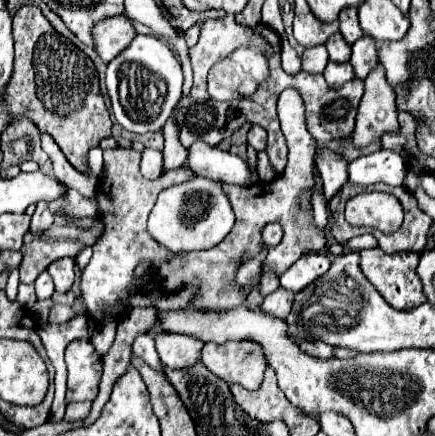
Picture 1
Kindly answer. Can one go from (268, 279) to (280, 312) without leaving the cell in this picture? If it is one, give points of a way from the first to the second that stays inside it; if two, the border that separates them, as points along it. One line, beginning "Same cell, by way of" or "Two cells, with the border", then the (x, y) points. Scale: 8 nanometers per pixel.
Two cells, with the border (263, 298), (265, 298), (267, 295), (272, 294), (272, 292), (275, 292), (280, 287)

